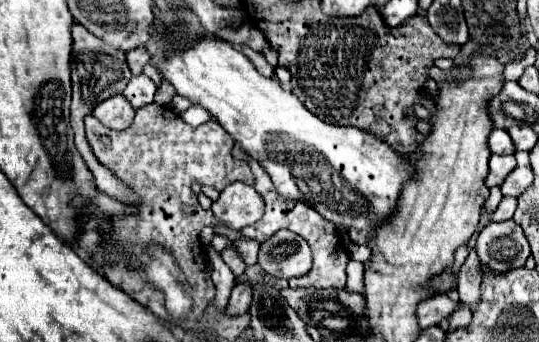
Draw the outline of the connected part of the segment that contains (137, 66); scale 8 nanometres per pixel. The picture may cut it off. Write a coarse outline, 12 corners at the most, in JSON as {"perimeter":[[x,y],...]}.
{"perimeter":[[147,48],[127,52],[127,64],[133,74],[143,74],[151,60]]}

